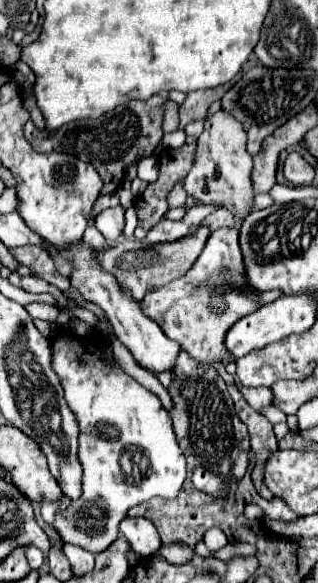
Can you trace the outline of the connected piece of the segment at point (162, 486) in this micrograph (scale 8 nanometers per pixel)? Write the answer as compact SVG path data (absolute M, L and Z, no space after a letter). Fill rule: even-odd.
M62 330L60 336L52 342L52 368L62 380L66 402L70 410L78 418L78 460L84 468L82 474L82 498L72 500L66 508L66 514L58 514L54 518L54 530L60 534L60 540L64 544L80 546L92 554L98 554L106 550L120 534L118 526L126 518L128 510L136 504L142 504L150 498L176 498L184 478L186 478L186 460L184 454L176 442L170 414L162 408L156 394L142 388L134 378L130 378L126 372L120 370L120 366L112 360L110 346L100 346L100 352L96 352L94 360L82 362L76 352L72 352L72 338L70 330ZM120 458L126 458L126 476L122 472Z

